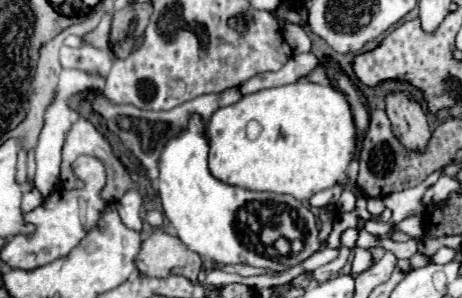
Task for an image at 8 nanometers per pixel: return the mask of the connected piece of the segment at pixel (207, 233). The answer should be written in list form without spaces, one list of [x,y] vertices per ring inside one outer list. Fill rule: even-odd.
[[[198,116],[190,118],[190,124],[184,132],[180,132],[176,138],[172,138],[160,156],[160,178],[158,178],[158,190],[160,200],[164,206],[164,214],[170,220],[170,224],[176,228],[178,238],[192,248],[202,258],[214,260],[218,264],[248,264],[254,268],[266,268],[266,270],[290,270],[292,266],[308,260],[314,256],[320,248],[320,220],[316,220],[316,214],[296,200],[294,196],[282,196],[282,194],[270,194],[270,192],[252,192],[246,188],[230,186],[220,180],[216,180],[206,164],[208,158],[208,140],[206,140],[206,128],[200,122]],[[280,208],[292,208],[296,210],[298,218],[304,220],[304,232],[306,232],[306,244],[298,254],[280,254],[278,250],[266,250],[268,246],[268,234],[272,228],[276,228],[276,212]]]

